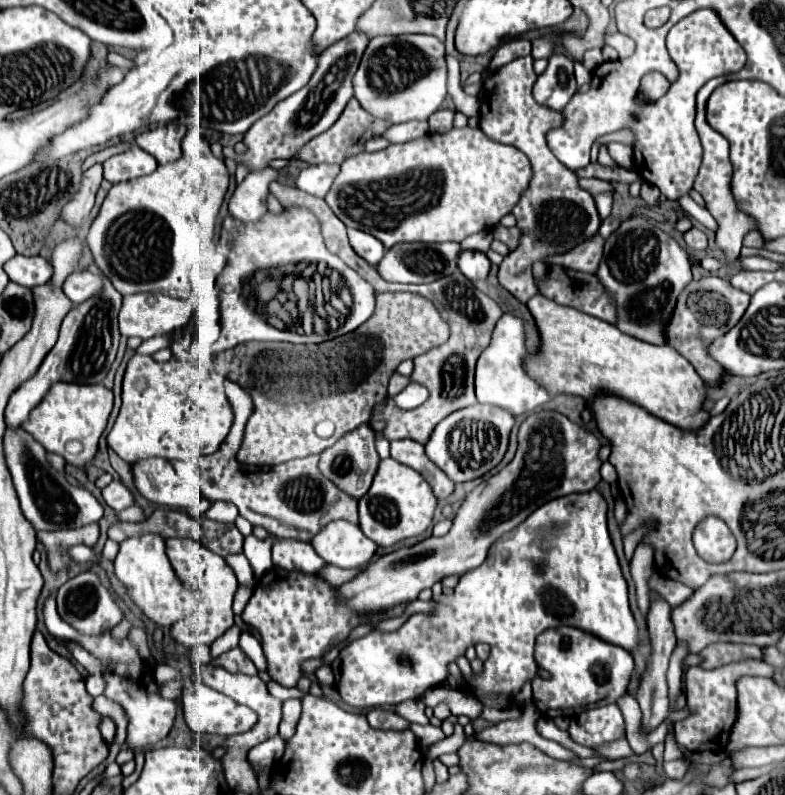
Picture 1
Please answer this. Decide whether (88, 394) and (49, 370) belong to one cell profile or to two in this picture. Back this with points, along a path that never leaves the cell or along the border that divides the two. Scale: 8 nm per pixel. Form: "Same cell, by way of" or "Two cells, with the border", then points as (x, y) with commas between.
Two cells, with the border (35, 408), (41, 405), (42, 399), (49, 394), (50, 389), (55, 384), (61, 382), (90, 385), (103, 384)

